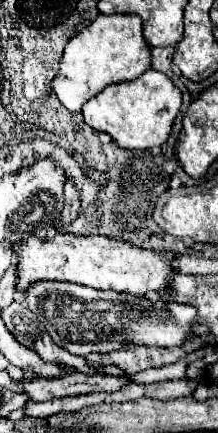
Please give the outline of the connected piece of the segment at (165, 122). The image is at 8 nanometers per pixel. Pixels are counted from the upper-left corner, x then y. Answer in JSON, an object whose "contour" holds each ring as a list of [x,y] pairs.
{"contour":[[[147,69],[141,77],[127,83],[113,83],[83,105],[83,119],[95,131],[109,133],[123,149],[151,149],[163,145],[171,133],[173,121],[181,107],[181,91],[173,81],[155,69]]]}

